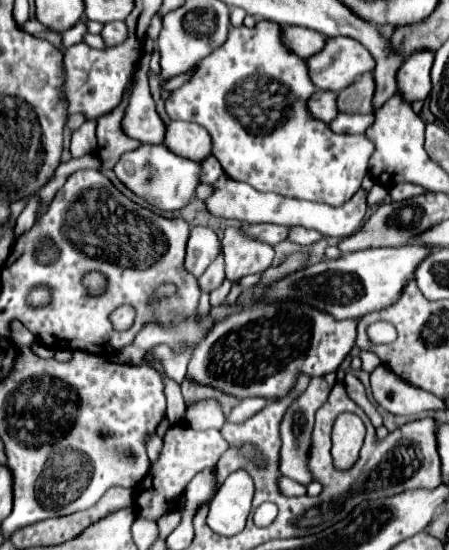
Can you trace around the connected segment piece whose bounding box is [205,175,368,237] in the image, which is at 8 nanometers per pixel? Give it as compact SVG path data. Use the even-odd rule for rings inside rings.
M221 175L215 183L215 193L205 201L207 209L215 217L223 219L235 219L241 223L273 223L273 225L301 225L305 229L315 229L325 237L347 237L361 229L361 223L365 219L365 202L368 192L359 189L353 199L349 199L341 207L329 207L323 203L311 203L311 201L297 201L287 199L275 193L259 193L247 183L233 181L231 177Z

